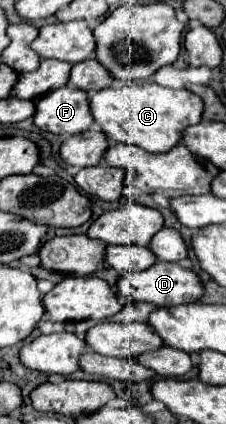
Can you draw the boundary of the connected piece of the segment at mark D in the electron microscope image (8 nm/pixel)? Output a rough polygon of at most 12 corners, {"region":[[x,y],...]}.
{"region":[[176,262],[120,276],[118,296],[154,306],[198,302],[200,278]]}

